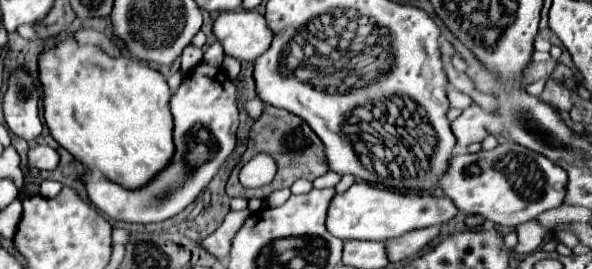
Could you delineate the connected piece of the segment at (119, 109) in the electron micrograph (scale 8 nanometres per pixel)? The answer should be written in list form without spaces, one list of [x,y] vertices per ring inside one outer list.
[[[73,36],[65,38],[57,48],[39,56],[39,80],[43,84],[45,122],[51,136],[73,154],[83,166],[97,170],[107,180],[121,184],[123,188],[143,188],[169,166],[173,160],[173,118],[169,112],[169,86],[163,76],[151,70],[147,64],[139,64],[131,58],[109,58],[99,48],[77,46]]]

